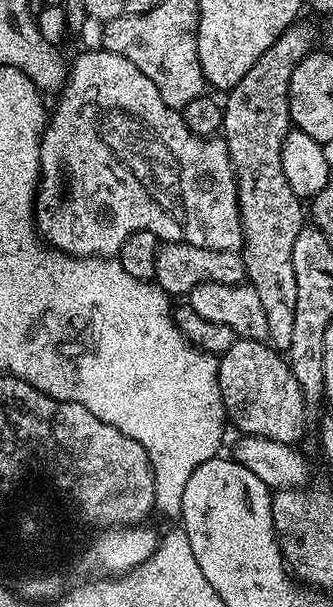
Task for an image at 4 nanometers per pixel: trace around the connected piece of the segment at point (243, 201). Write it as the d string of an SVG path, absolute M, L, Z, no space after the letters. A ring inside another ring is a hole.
M295 23L283 31L252 63L248 75L236 83L234 89L225 94L226 101L222 105L221 136L224 138L230 152L230 163L234 166L234 175L238 178L238 210L242 220L242 240L244 242L240 252L242 262L246 265L248 284L256 287L260 294L260 303L264 303L264 319L268 322L268 341L279 351L289 350L292 343L292 330L296 320L296 271L292 271L292 247L296 247L296 235L304 228L303 198L292 191L288 178L284 175L284 166L280 163L280 151L284 139L290 133L292 122L290 119L290 80L292 71L315 48L314 33L303 23Z

